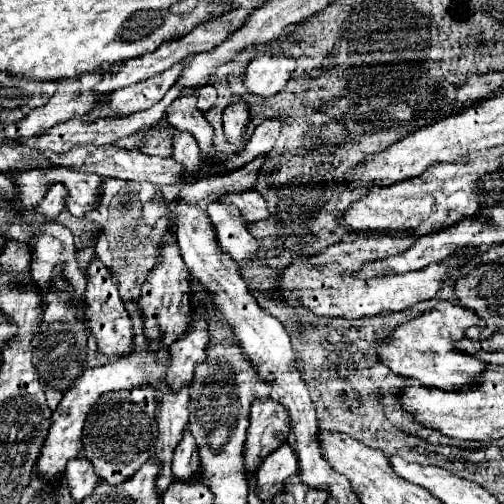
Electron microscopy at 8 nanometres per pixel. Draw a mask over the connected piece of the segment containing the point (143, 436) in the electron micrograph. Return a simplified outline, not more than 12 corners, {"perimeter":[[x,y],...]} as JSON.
{"perimeter":[[155,388],[103,394],[83,456],[99,480],[131,478],[157,442]]}

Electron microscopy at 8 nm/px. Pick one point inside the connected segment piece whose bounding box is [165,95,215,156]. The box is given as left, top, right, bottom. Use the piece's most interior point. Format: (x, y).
(184, 116)

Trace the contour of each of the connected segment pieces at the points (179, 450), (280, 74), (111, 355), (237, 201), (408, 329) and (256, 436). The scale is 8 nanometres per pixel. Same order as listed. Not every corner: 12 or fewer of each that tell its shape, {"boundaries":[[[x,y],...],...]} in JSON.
{"boundaries":[[[189,430],[175,448],[173,476],[189,482],[199,472],[197,444]],[[259,54],[245,72],[257,96],[283,90],[295,70],[289,54]],[[95,258],[85,304],[97,348],[109,360],[135,350],[115,278]],[[255,190],[227,192],[221,202],[237,206],[247,222],[269,216],[265,198]],[[457,302],[391,330],[377,360],[423,386],[459,390],[485,362],[453,342],[481,318]],[[271,398],[253,402],[247,470],[287,442],[289,414]]]}

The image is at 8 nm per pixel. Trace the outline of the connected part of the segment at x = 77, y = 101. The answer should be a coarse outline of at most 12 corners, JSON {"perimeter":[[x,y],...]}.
{"perimeter":[[101,74],[57,84],[51,100],[9,126],[15,138],[83,116],[99,98]]}

